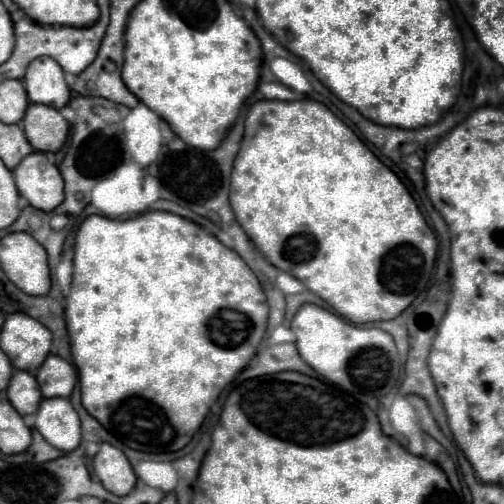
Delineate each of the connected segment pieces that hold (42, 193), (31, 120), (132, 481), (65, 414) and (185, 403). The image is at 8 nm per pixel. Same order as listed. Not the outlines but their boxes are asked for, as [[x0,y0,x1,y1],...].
[[12,153,64,211],[22,103,68,151],[94,443,138,495],[34,399,80,451],[66,211,268,453]]

